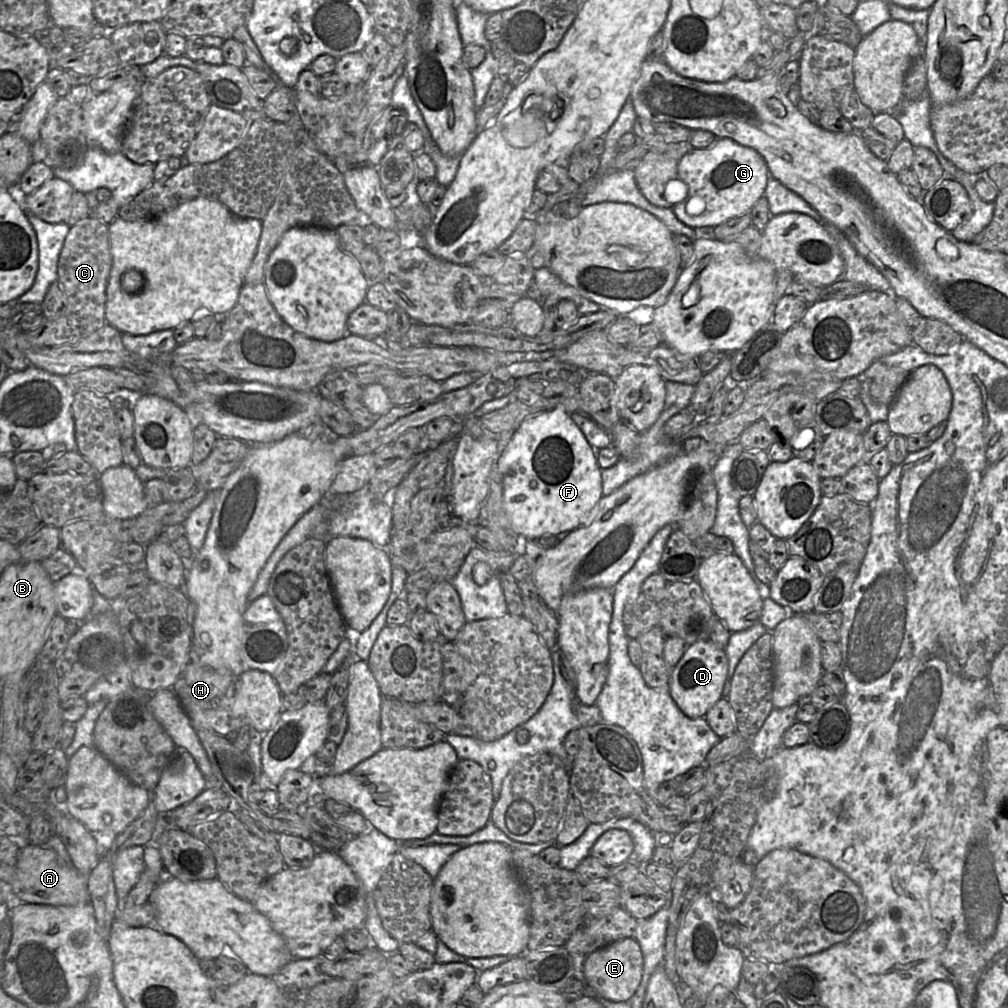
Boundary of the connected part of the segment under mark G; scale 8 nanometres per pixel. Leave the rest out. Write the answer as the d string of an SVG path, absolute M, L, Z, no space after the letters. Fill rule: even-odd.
M718 138L710 147L691 149L681 158L677 179L686 184L687 196L673 206L676 217L691 228L712 229L752 210L764 196L769 171L756 150L729 138Z

